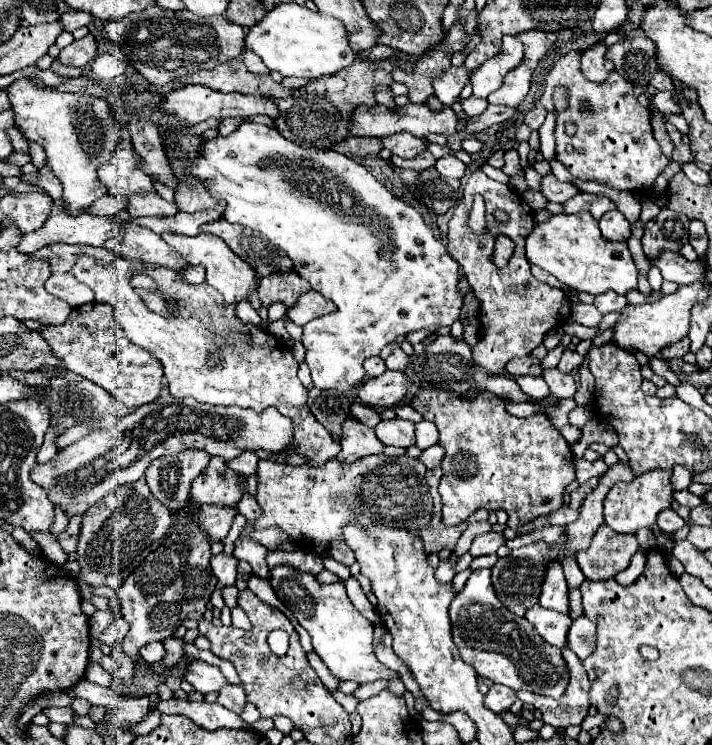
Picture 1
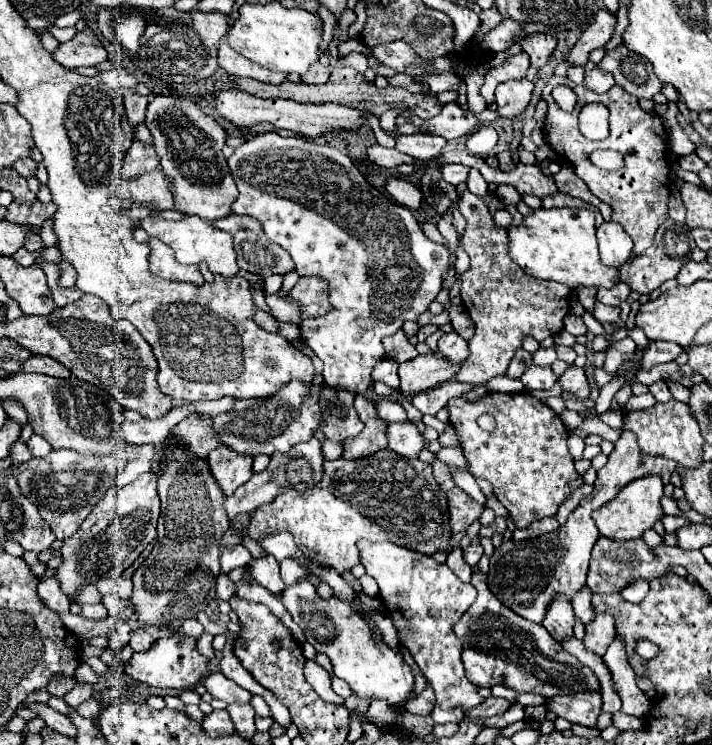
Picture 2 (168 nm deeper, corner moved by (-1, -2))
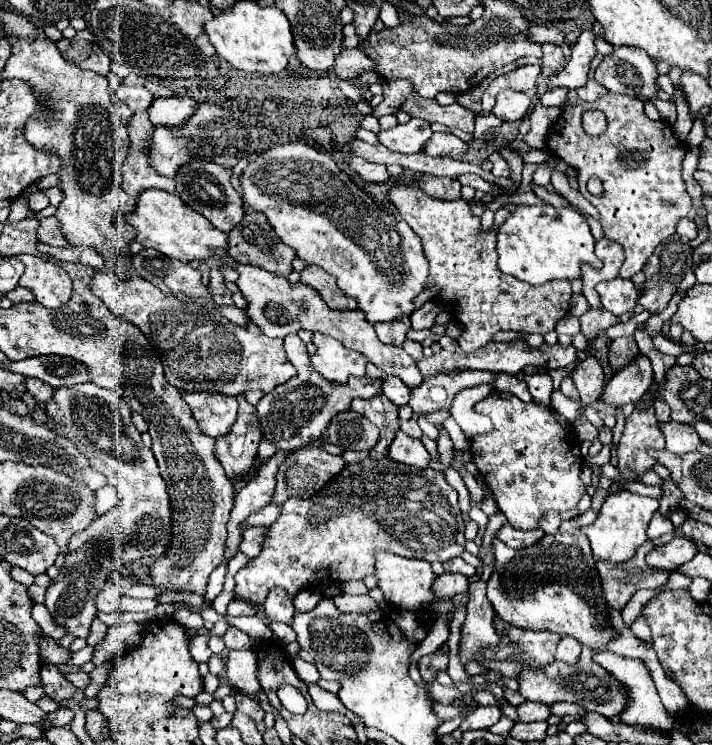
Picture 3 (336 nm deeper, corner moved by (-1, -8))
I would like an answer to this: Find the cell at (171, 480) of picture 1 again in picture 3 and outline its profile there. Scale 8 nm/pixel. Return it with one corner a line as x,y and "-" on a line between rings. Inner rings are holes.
181,391
201,431
209,437
225,435
237,417
237,399
229,395
205,395
205,391

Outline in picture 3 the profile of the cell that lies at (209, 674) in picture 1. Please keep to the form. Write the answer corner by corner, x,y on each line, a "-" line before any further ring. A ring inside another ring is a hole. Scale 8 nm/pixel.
235,693
235,699
237,699
237,709
239,709
241,713
249,715
249,717
257,723
257,727
261,727
261,725
263,725
263,717
265,717
263,707
261,707
255,699
245,697
245,695
241,695
241,693

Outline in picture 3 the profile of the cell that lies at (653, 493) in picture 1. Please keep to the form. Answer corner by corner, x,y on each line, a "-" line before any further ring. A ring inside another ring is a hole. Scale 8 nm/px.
617,491
617,493
611,493
607,497
607,501
603,503
597,519
583,527
583,533
587,535
589,543
591,543
591,551
593,551
593,557
595,559
605,559
605,561
629,561
635,553
637,553
637,547
641,547
645,541
647,541
647,525
653,517
653,513
657,511
659,503
657,499
651,499
651,497
641,497
641,495
635,495
635,493
629,493
629,491

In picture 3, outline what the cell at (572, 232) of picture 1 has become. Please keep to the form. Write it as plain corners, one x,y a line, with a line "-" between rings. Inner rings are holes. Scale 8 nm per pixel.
519,205
505,223
497,229
499,269
531,285
541,285
551,279
577,279
579,263
589,263
599,269
603,263
593,253
593,235
587,221
573,209
555,209
551,205

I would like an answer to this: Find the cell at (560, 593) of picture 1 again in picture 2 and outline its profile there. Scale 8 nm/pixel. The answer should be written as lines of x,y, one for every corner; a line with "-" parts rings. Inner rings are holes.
557,597
557,601
553,601
553,605
549,605
549,609
547,609
543,627
557,641
563,641
573,635
573,623
575,623
575,615
573,615
571,603
565,601
565,597

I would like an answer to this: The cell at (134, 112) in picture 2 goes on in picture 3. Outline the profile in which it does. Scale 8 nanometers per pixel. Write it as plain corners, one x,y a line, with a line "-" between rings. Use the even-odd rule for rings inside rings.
121,85
115,91
115,97
121,97
121,101
125,101
133,111
147,109
155,99
145,87
127,87
127,85

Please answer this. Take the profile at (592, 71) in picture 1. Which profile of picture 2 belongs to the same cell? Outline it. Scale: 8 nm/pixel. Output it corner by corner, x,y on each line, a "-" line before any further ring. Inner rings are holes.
599,67
591,69
591,71
585,71
585,87
591,89
591,91
597,91
597,93
603,93
607,91
615,81
613,81
613,75
611,73
605,73
601,71

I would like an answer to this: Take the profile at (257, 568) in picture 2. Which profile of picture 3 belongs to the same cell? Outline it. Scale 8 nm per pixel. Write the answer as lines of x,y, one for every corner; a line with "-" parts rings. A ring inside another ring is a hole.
275,587
273,591
269,591
267,601
263,603
263,613
271,623
279,621
279,623
291,625
293,615
295,615
295,607
293,607
293,601
289,599
289,595
283,589

